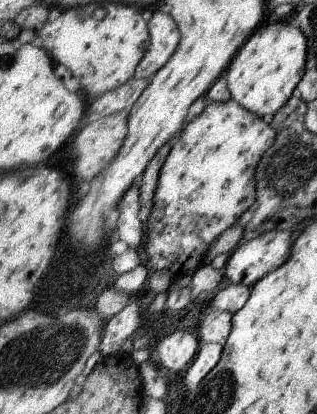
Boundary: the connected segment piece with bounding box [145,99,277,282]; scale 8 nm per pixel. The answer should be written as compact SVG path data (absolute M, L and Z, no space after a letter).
M230 99L211 103L180 132L160 169L152 211L145 224L145 250L148 256L145 266L151 273L156 270L169 272L172 282L194 274L204 264L205 255L214 241L236 224L244 211L255 203L255 172L260 160L275 142L277 134L272 127L262 117L258 118L255 113Z

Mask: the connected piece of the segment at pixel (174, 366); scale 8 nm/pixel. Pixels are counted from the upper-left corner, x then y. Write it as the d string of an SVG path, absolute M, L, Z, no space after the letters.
M175 331L160 339L154 346L158 362L168 370L184 370L198 352L198 338L184 331Z

